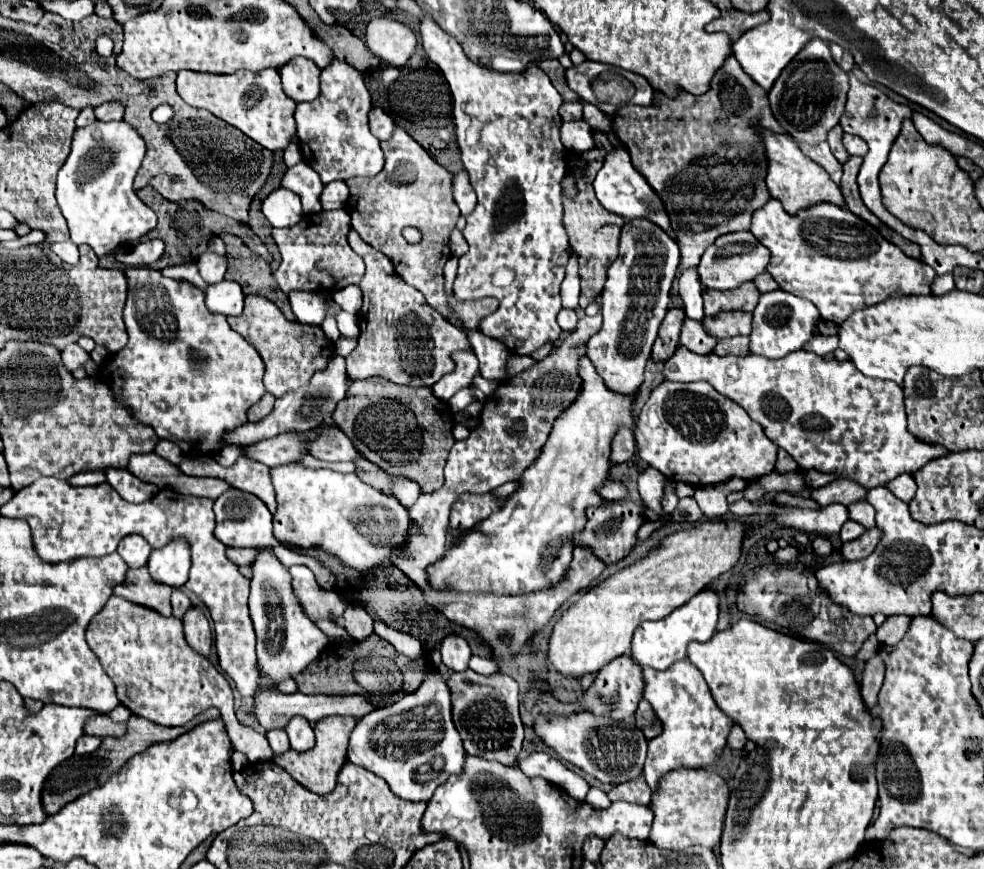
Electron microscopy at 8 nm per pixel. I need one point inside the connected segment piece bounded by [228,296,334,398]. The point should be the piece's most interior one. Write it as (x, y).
(292, 352)

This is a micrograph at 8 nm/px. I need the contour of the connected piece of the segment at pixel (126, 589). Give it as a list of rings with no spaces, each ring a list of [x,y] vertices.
[[[148,568],[128,570],[126,582],[116,586],[114,594],[120,596],[120,598],[126,598],[128,602],[156,610],[162,616],[172,616],[172,608],[170,608],[170,602],[168,602],[172,588],[156,582],[150,576]]]

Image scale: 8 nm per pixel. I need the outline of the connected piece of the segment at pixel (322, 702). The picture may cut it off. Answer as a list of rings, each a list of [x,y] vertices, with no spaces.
[[[260,692],[254,696],[254,708],[250,714],[256,716],[258,722],[264,724],[266,730],[270,728],[284,728],[290,718],[294,716],[304,716],[308,722],[316,722],[320,718],[326,718],[326,716],[352,716],[356,720],[360,720],[362,716],[366,716],[368,712],[376,710],[376,706],[372,702],[368,702],[364,696],[306,696],[302,692],[294,692],[294,694],[278,694],[278,692]]]

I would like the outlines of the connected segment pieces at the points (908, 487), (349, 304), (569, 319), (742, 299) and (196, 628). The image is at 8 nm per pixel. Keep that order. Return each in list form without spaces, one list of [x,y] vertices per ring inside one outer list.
[[[904,474],[904,476],[898,476],[890,482],[884,484],[888,490],[892,490],[892,494],[904,502],[910,502],[914,498],[914,492],[916,492],[916,482],[910,474]]]
[[[346,286],[342,292],[336,292],[336,294],[334,294],[334,302],[336,302],[342,310],[352,312],[352,314],[358,314],[358,312],[360,312],[360,306],[362,306],[360,288],[358,288],[358,286]]]
[[[562,308],[562,310],[558,312],[558,324],[560,324],[560,328],[562,328],[564,332],[576,330],[576,322],[578,322],[578,314],[576,314],[574,310]]]
[[[752,282],[738,286],[736,290],[704,290],[704,314],[716,314],[718,310],[742,310],[752,312],[760,298],[760,292]]]
[[[190,608],[184,614],[182,622],[184,622],[186,642],[202,656],[208,656],[212,650],[212,628],[206,614],[200,608]]]

